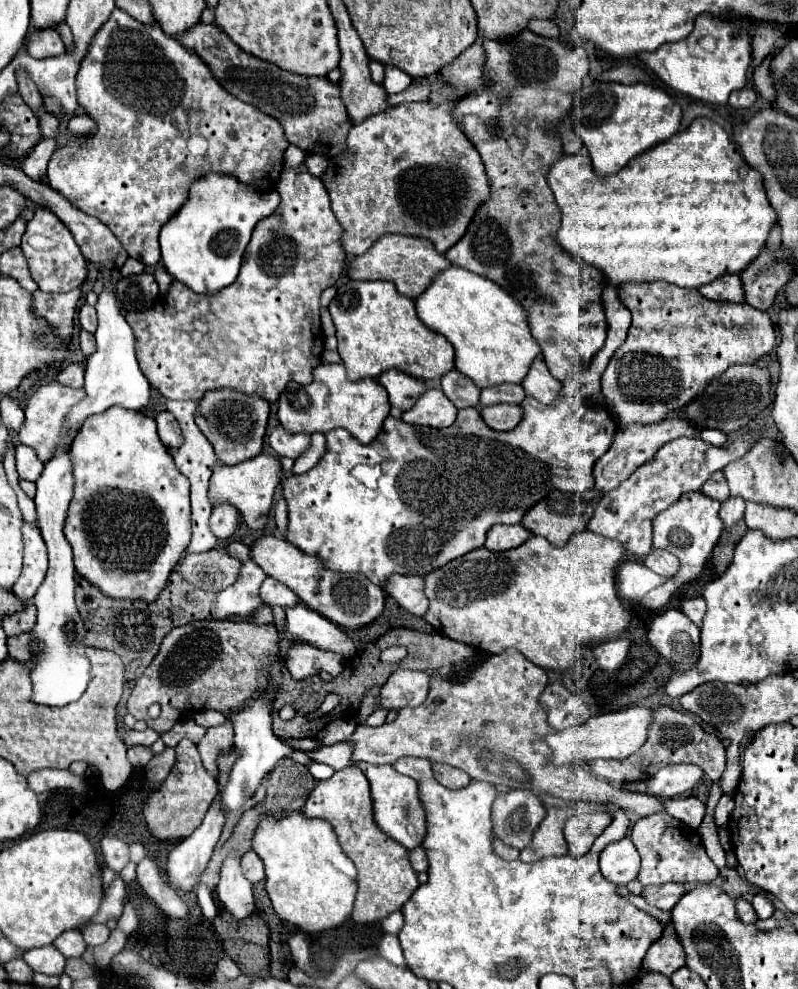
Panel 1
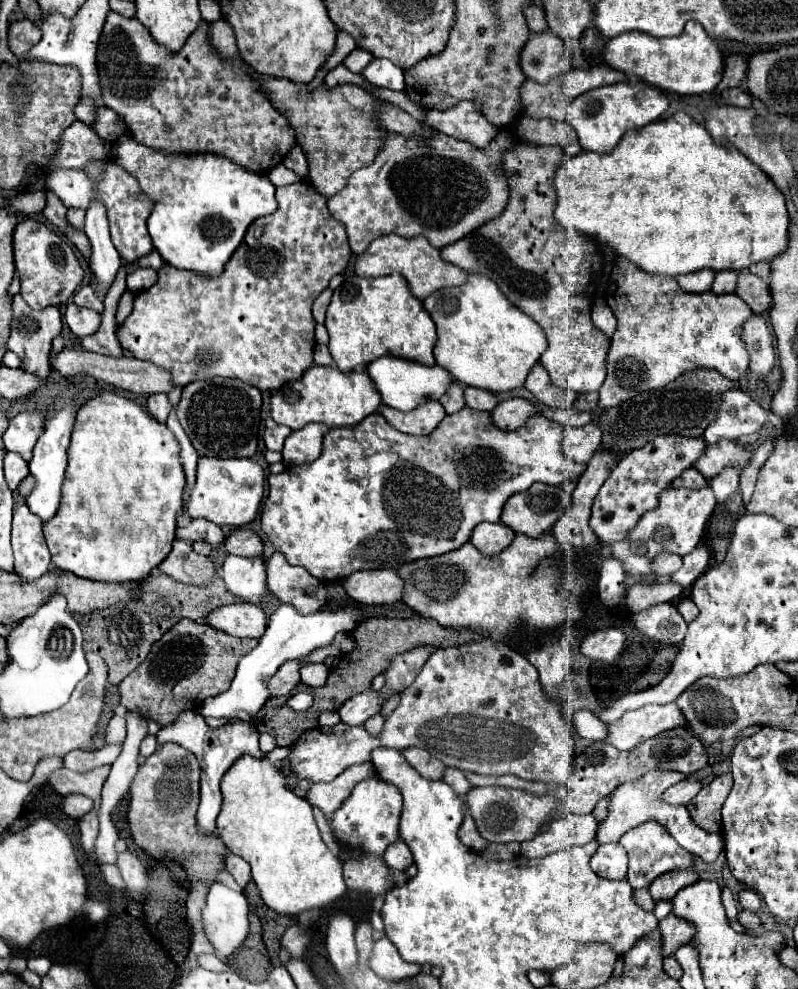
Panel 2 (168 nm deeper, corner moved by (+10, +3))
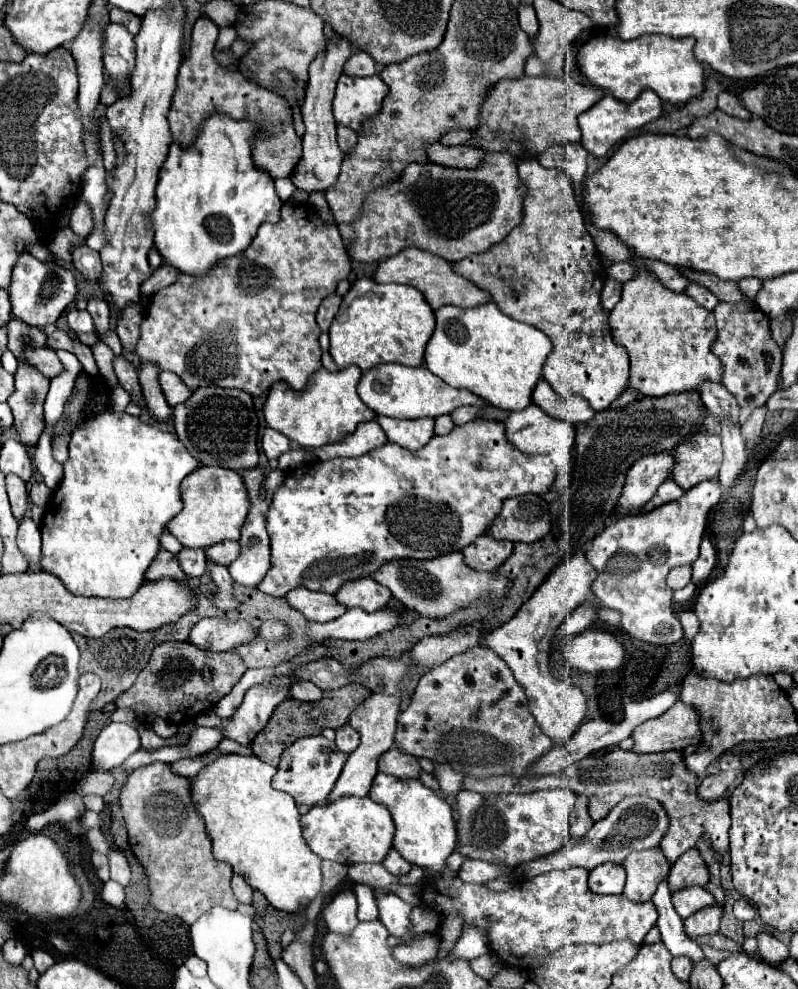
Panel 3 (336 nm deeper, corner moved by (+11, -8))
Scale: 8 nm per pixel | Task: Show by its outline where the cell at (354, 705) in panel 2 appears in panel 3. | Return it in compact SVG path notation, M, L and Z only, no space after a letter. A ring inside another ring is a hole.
M350 723L336 729L336 745L340 747L340 751L352 753L358 747L358 743L360 743L358 741L358 731Z

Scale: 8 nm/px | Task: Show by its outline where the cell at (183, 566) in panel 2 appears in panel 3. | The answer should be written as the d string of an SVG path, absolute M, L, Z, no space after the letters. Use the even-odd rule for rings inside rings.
M160 549L158 557L152 561L152 567L148 567L148 571L146 571L146 579L158 581L164 577L174 579L174 581L188 581L188 575L184 575L178 557L166 549Z

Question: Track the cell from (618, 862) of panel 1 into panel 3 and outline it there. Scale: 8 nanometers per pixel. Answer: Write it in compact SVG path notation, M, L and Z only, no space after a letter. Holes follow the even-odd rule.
M602 863L594 871L590 871L588 885L594 893L612 895L612 893L622 893L624 881L626 881L626 871L622 865Z

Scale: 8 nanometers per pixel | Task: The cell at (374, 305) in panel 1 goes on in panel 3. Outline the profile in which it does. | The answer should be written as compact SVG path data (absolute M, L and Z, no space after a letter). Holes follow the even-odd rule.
M370 277L358 279L350 291L342 297L338 315L330 327L330 355L336 361L338 369L348 365L358 365L362 371L368 371L380 363L400 363L410 367L424 365L424 349L434 333L434 311L422 297L422 293L410 285L376 285Z

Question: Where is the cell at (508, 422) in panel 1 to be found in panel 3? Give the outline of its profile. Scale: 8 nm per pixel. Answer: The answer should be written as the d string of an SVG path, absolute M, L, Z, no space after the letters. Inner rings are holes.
M534 403L522 411L512 411L504 427L506 439L528 455L572 451L576 445L574 427L562 419L552 419Z

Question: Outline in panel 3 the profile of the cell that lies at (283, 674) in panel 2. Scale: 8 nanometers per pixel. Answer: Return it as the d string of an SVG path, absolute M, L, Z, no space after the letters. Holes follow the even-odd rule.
M274 683L254 685L248 689L242 705L238 707L232 719L220 721L214 711L208 711L200 715L194 723L198 727L220 727L224 731L224 737L234 739L242 745L250 745L250 741L268 723L276 705L288 699L288 693L290 689L284 685L278 685L278 687Z

